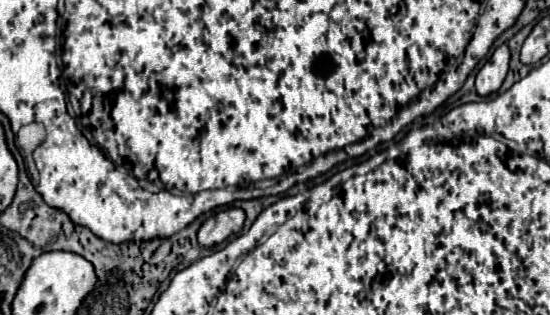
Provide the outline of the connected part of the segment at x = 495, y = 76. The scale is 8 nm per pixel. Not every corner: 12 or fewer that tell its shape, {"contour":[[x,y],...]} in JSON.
{"contour":[[503,44],[477,72],[477,94],[497,92],[509,70],[509,48]]}

